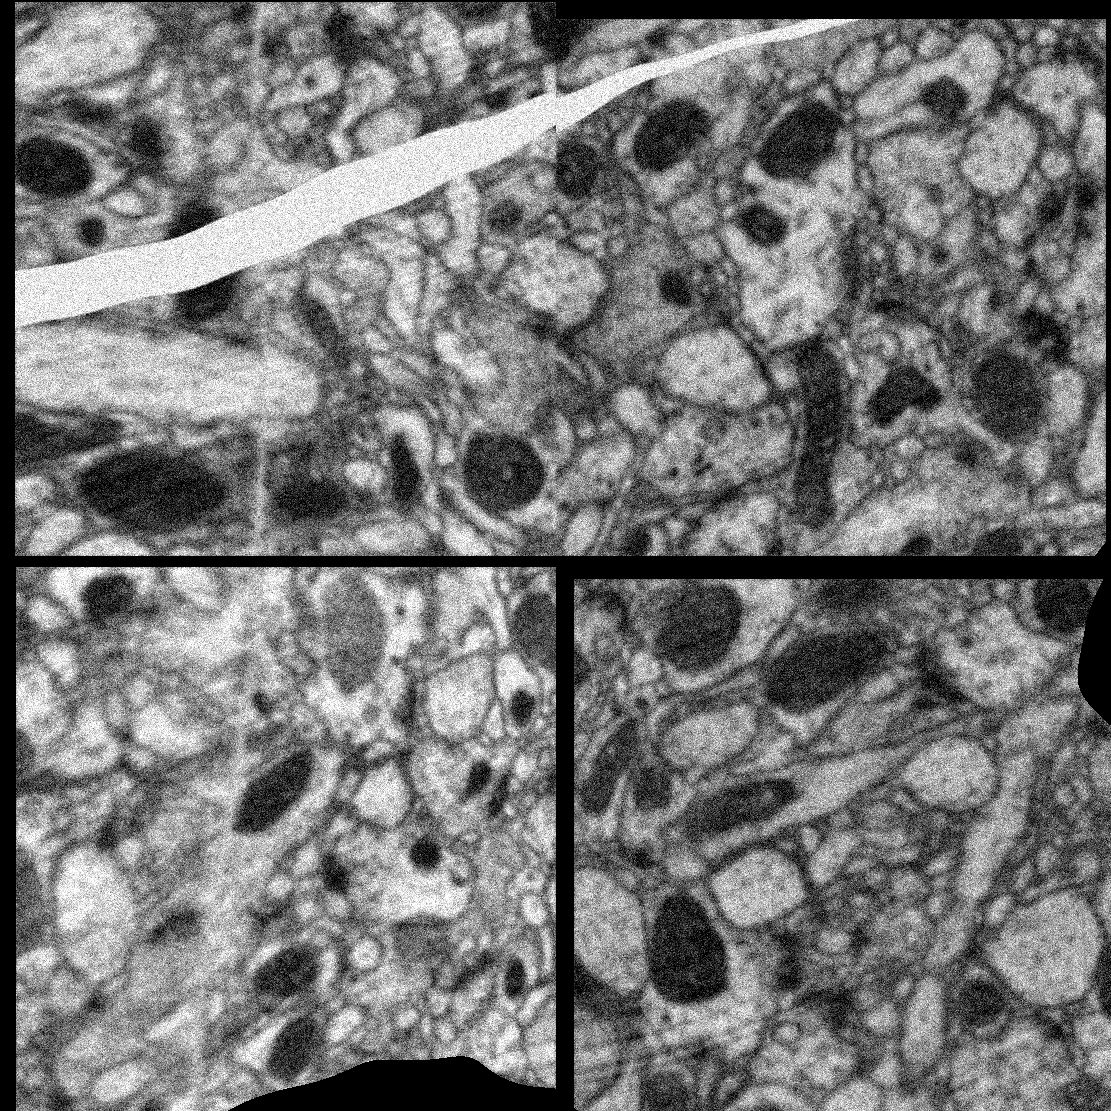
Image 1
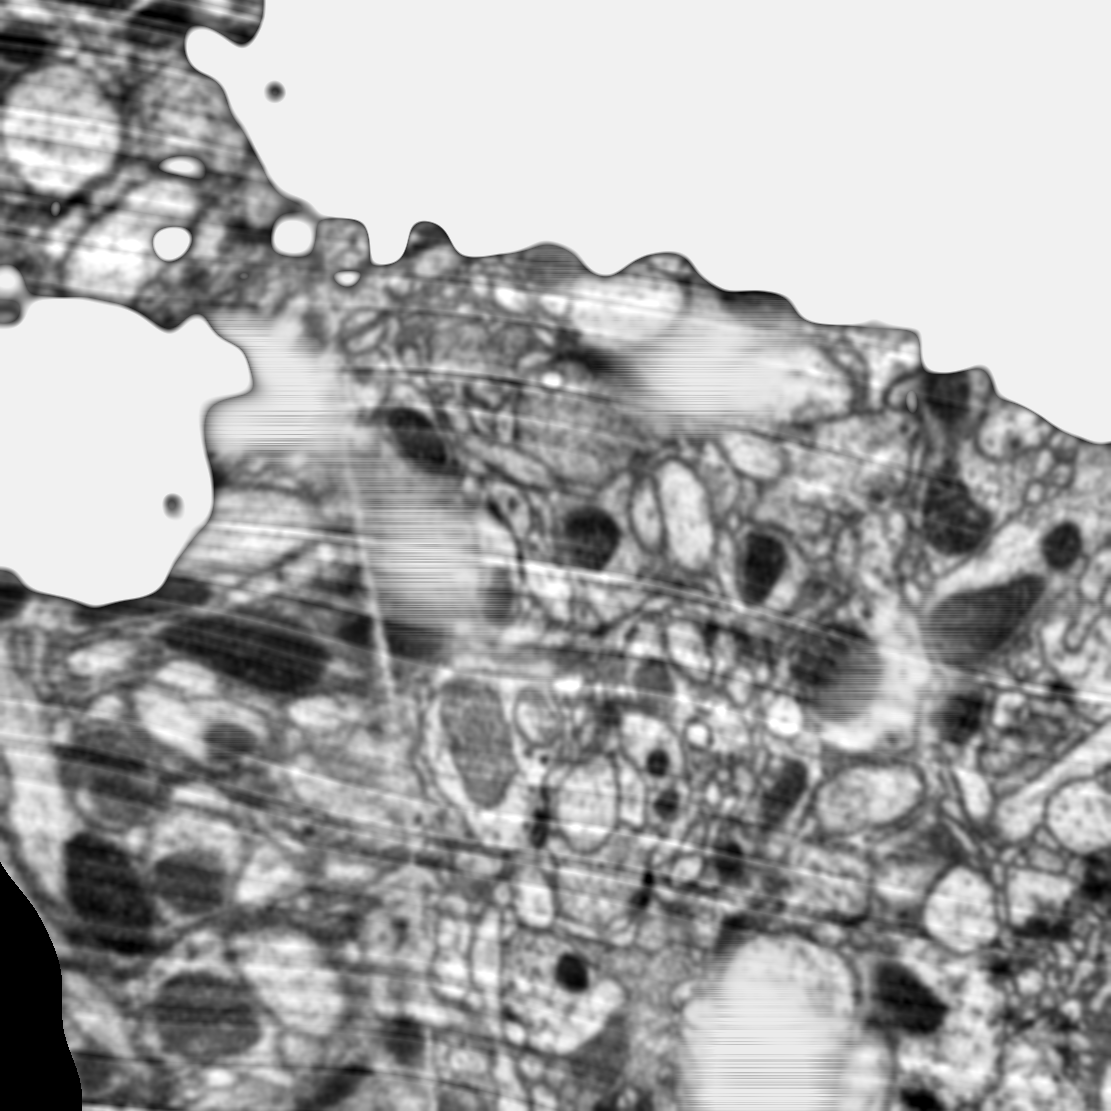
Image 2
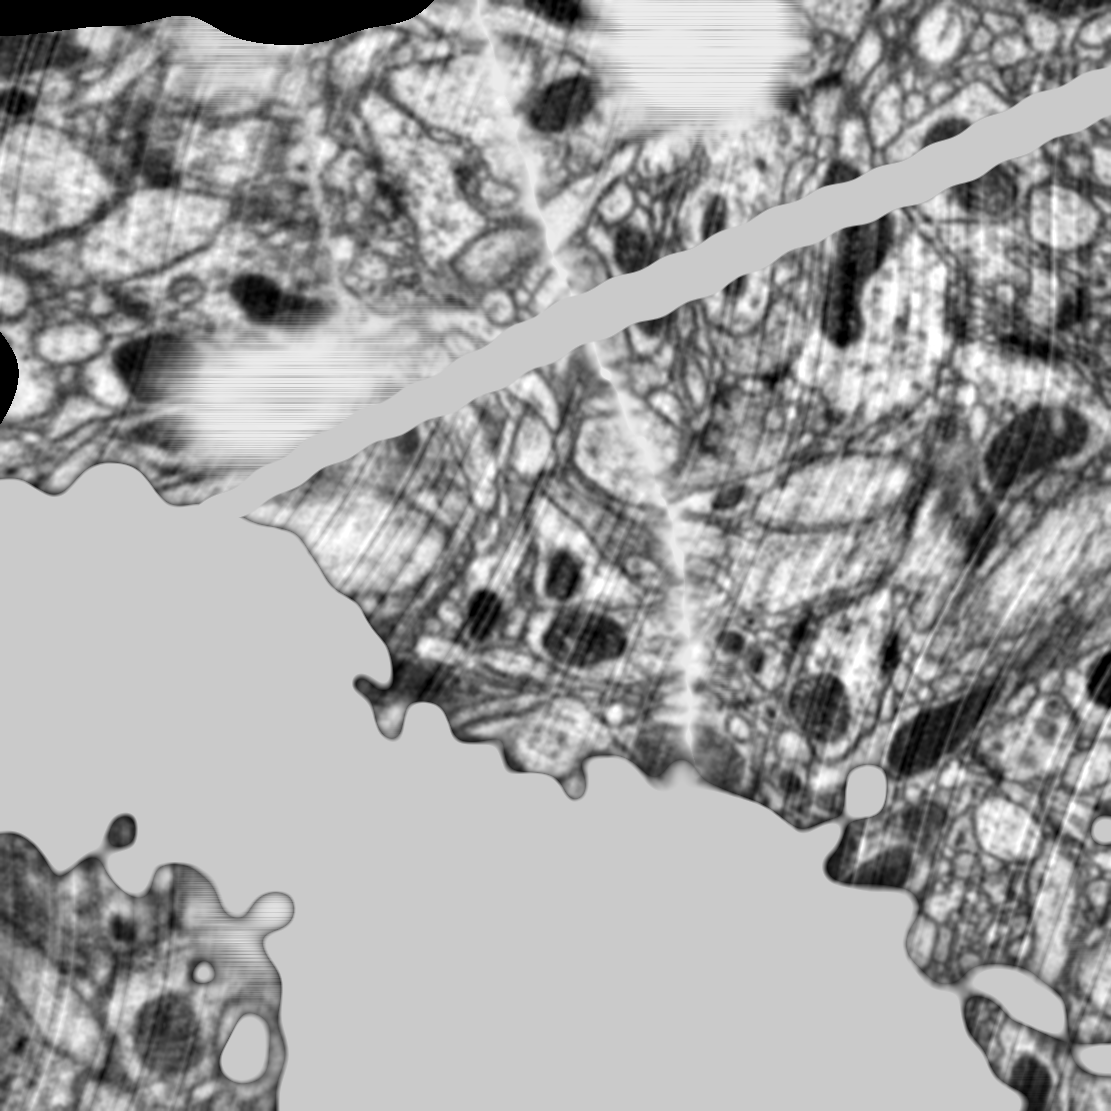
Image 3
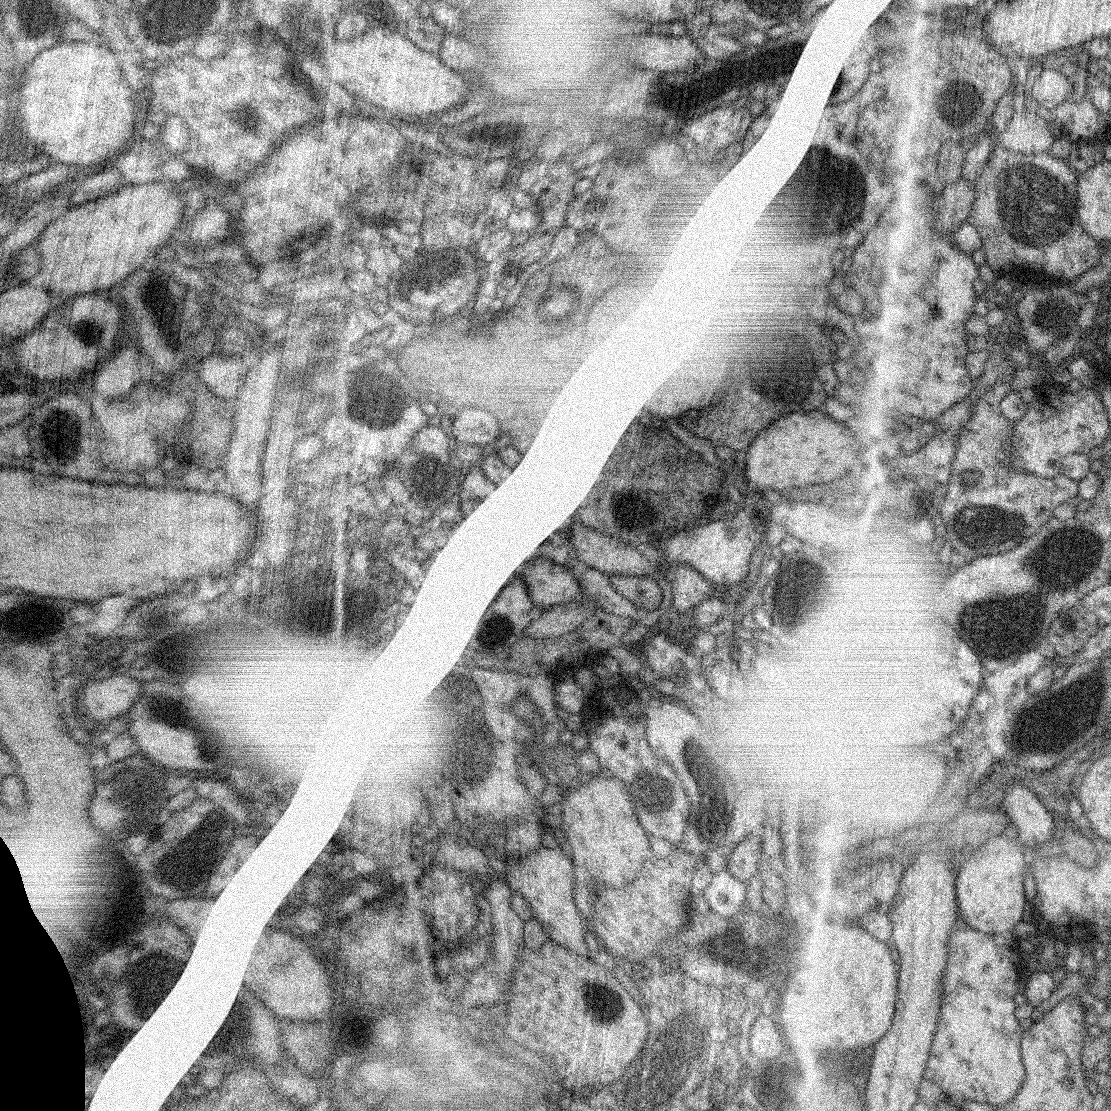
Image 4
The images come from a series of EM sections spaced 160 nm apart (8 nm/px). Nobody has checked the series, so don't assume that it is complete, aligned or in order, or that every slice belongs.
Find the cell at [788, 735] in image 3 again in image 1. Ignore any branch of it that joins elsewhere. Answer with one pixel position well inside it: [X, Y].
[642, 667]

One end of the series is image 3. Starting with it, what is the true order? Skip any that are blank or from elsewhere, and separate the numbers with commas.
3, 1, 2, 4

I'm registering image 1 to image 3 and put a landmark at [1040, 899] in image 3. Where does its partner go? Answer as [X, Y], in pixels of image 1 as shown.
[961, 856]

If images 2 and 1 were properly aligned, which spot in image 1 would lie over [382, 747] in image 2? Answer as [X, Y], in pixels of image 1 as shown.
[235, 603]

